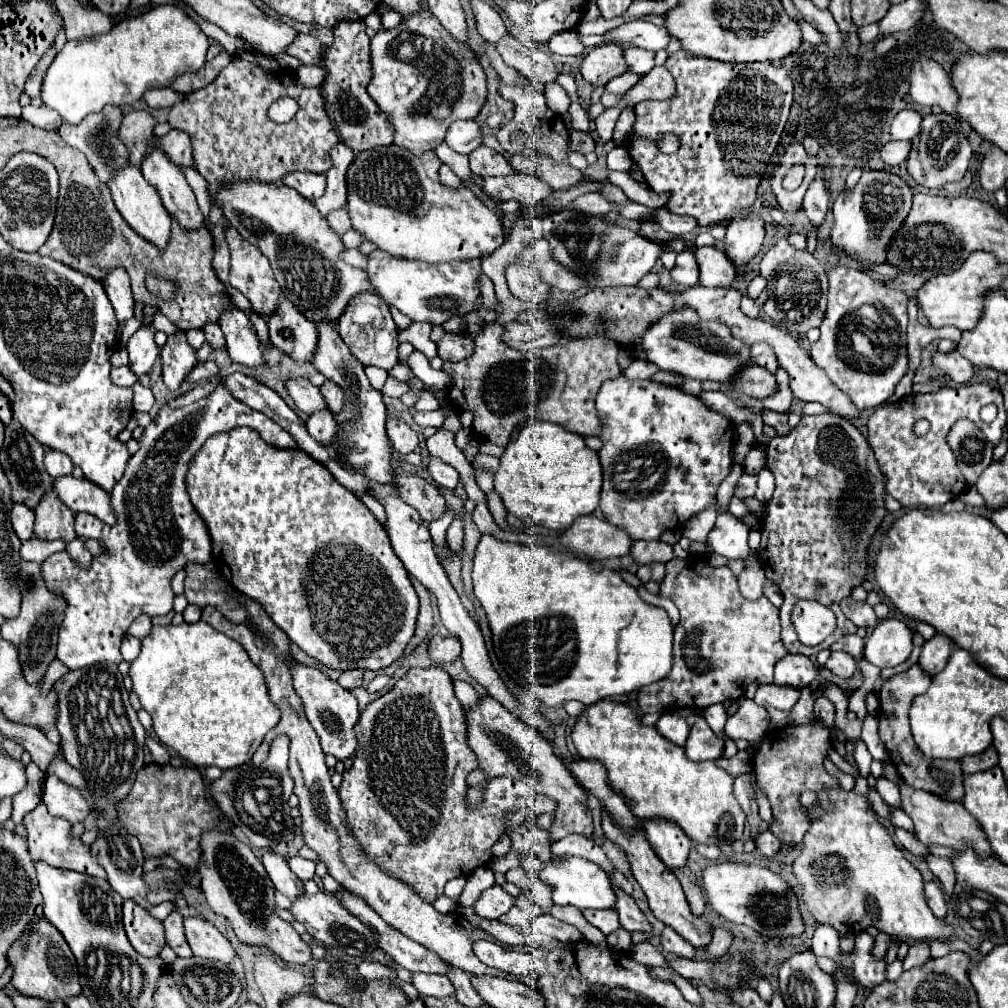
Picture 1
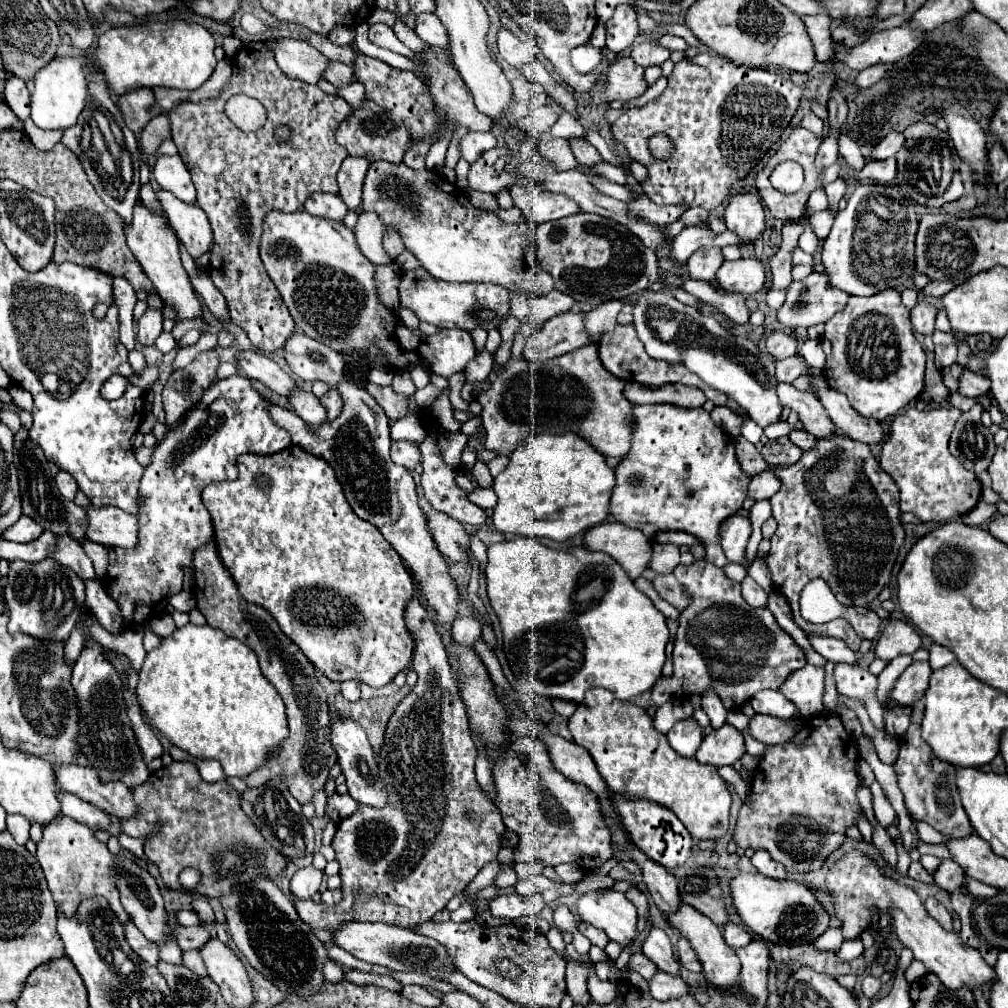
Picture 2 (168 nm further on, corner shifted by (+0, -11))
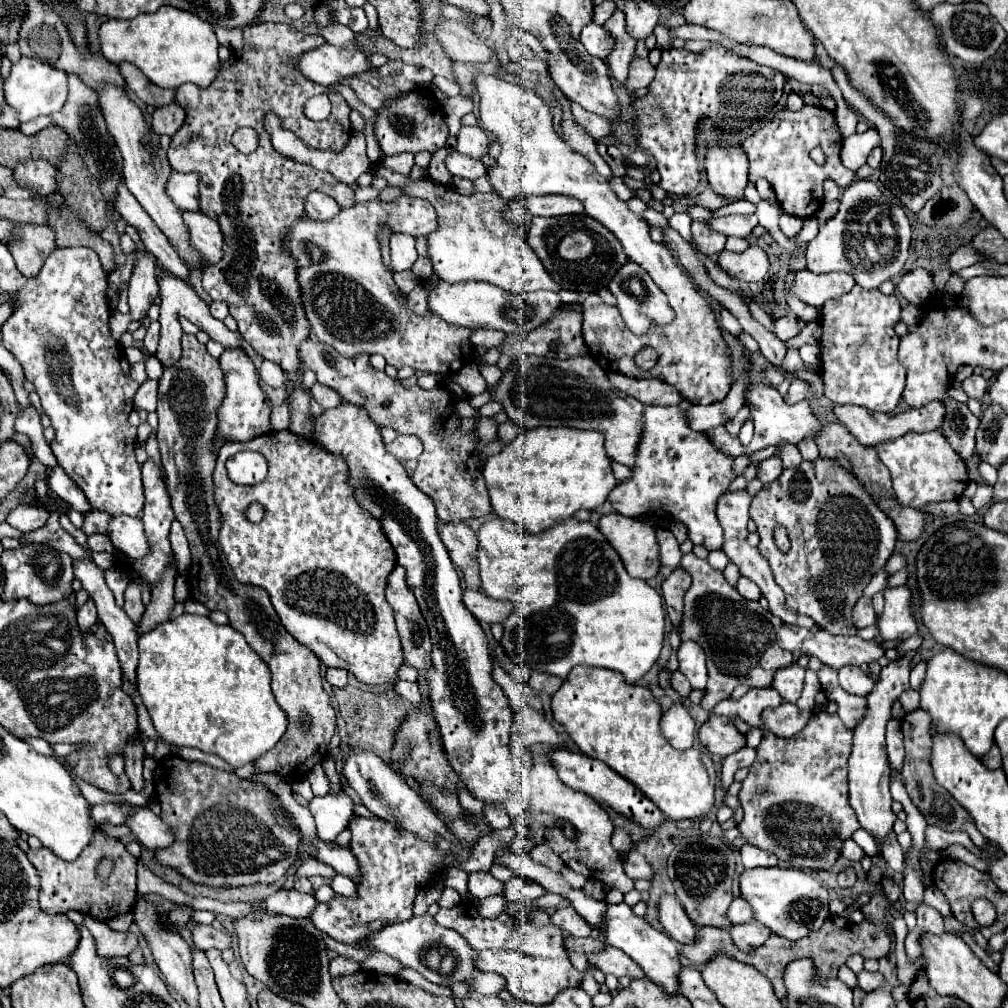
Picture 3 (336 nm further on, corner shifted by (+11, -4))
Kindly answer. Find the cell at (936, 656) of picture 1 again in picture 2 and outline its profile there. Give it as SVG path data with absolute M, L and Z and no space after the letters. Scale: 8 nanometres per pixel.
M914 661L898 679L898 683L894 685L894 691L888 699L888 705L890 701L896 701L898 705L902 707L908 707L912 705L914 701L922 699L928 691L928 685L930 685L930 675L932 675L932 667L928 661Z

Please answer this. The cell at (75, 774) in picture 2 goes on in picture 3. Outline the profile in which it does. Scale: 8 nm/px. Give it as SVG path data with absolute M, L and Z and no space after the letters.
M137 808L127 820L127 824L131 826L133 834L141 840L141 844L149 850L163 850L173 844L171 828L149 808Z

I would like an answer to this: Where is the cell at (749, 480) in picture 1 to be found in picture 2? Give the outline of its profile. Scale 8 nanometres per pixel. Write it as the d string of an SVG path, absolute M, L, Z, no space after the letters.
M766 469L766 471L762 471L750 479L748 497L754 501L770 499L778 489L780 489L780 481L776 479L776 475L772 475L772 471Z

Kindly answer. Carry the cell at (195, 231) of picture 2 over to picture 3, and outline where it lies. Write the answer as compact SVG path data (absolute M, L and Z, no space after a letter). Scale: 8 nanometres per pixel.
M183 212L185 224L189 226L193 246L207 258L209 264L217 264L223 258L223 232L219 222L205 216L203 212Z

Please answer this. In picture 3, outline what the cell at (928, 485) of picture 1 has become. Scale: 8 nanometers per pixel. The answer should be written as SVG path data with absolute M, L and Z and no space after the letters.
M941 431L909 432L893 442L875 446L881 462L889 468L897 500L911 508L923 508L929 502L955 500L967 486L965 461L951 448Z

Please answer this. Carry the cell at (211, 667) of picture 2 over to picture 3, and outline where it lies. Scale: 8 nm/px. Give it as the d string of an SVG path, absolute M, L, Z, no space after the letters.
M183 614L181 618L169 620L165 624L159 624L155 630L151 630L149 634L141 636L139 640L139 666L137 666L137 690L141 694L143 704L149 708L151 720L155 724L155 730L159 734L161 740L175 744L179 748L183 746L191 746L191 748L199 748L203 752L209 754L217 754L219 758L223 758L225 762L229 762L231 766L245 766L247 762L255 762L259 756L263 756L269 748L273 748L273 744L277 744L277 740L285 734L287 730L287 716L285 712L281 712L279 704L275 702L275 696L271 692L271 684L269 684L269 668L267 664L257 656L257 652L245 642L245 636L241 636L241 632L237 632L231 626L219 626L215 624L211 618L207 616L197 616L197 614Z

